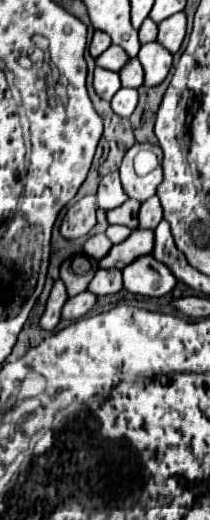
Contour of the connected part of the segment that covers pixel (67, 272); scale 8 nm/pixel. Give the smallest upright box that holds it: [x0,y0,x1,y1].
[60,259,94,297]

